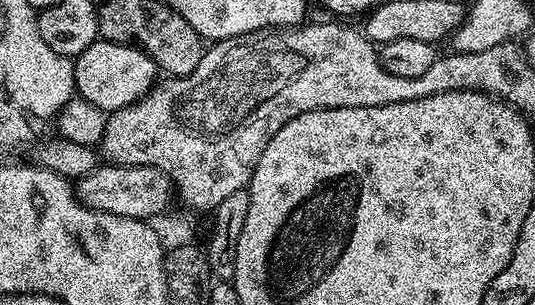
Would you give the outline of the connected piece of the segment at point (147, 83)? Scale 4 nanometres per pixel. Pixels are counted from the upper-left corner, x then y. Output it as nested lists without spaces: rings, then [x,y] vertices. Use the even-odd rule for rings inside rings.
[[[97,38],[96,42],[91,43],[83,53],[75,56],[72,72],[76,82],[75,94],[79,98],[90,101],[90,105],[94,105],[106,113],[129,107],[131,103],[137,103],[152,90],[158,79],[157,65],[145,51],[141,51],[138,47],[127,47],[125,43],[109,43],[107,39],[102,38]]]

